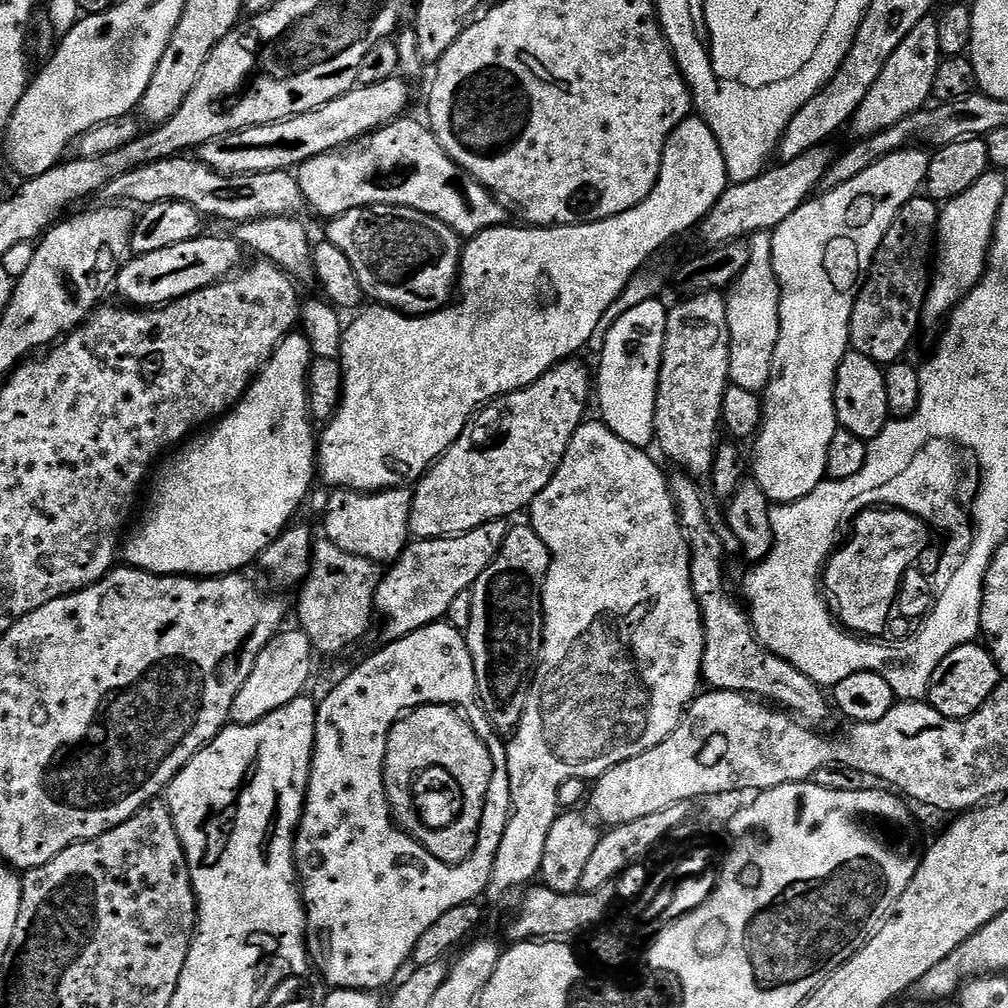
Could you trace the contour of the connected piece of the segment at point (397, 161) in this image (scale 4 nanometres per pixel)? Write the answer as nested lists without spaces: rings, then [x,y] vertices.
[[[408,119],[392,120],[343,150],[323,152],[299,165],[295,177],[305,205],[323,218],[335,218],[371,204],[406,206],[444,222],[461,238],[501,227],[509,209],[471,176],[464,175],[442,150],[427,123]]]

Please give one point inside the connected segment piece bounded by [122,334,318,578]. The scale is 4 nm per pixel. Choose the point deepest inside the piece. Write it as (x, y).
(215, 505)

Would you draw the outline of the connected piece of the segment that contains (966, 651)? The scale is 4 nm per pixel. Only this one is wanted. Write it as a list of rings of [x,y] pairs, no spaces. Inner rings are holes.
[[[983,643],[963,644],[950,650],[950,654],[946,654],[942,662],[938,662],[938,670],[934,670],[928,683],[926,700],[934,710],[938,710],[938,714],[946,718],[964,720],[988,701],[990,694],[994,694],[994,690],[1000,685],[1001,679],[994,658]]]

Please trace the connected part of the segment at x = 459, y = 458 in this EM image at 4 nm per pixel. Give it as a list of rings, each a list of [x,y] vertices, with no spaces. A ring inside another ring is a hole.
[[[569,358],[560,361],[551,368],[546,374],[542,374],[542,378],[538,378],[530,386],[518,388],[514,392],[507,392],[506,395],[500,396],[497,400],[491,401],[483,410],[477,411],[472,419],[468,421],[468,425],[462,430],[462,434],[458,439],[444,451],[444,455],[428,469],[426,475],[416,481],[414,491],[412,493],[412,509],[410,510],[410,533],[418,540],[441,540],[444,536],[460,536],[464,532],[474,530],[478,526],[482,526],[491,520],[508,520],[512,518],[515,512],[527,509],[534,502],[534,498],[538,494],[542,494],[542,490],[546,490],[546,486],[550,482],[550,478],[554,478],[554,474],[558,470],[558,466],[562,462],[562,458],[566,454],[566,450],[570,446],[570,438],[574,438],[574,434],[585,423],[586,415],[584,411],[588,408],[588,396],[593,395],[594,380],[582,365],[579,359]]]

